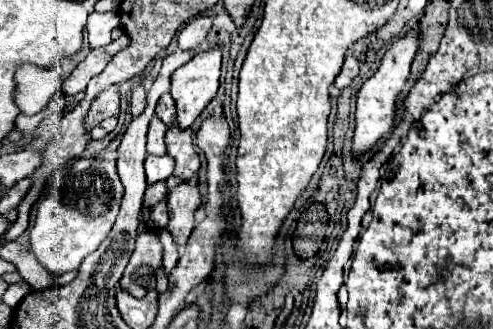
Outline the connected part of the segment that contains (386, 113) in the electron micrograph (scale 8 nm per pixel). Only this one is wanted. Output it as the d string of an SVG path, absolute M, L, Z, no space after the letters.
M408 30L404 38L396 40L394 44L390 44L380 60L378 70L362 84L360 92L358 92L358 100L356 100L356 132L354 132L354 140L352 140L352 150L356 156L360 156L362 152L370 150L378 138L382 138L384 134L392 132L394 128L394 110L396 110L396 96L400 94L400 90L404 88L408 76L410 76L410 64L414 54L418 52L422 34L420 30Z

